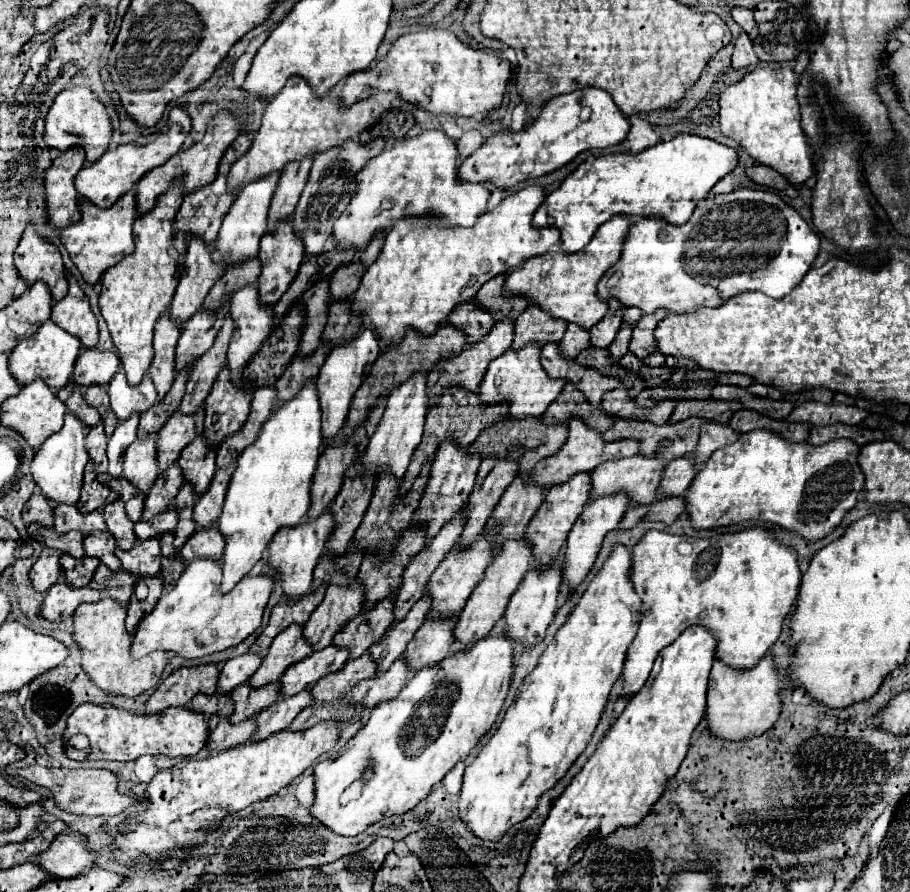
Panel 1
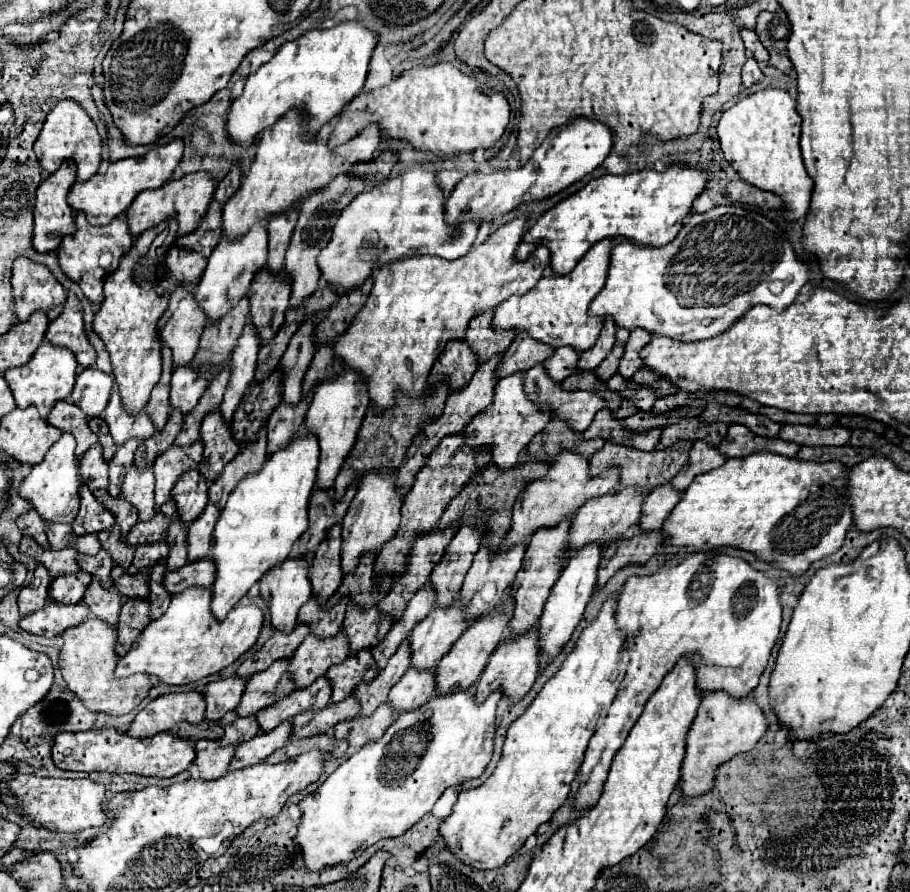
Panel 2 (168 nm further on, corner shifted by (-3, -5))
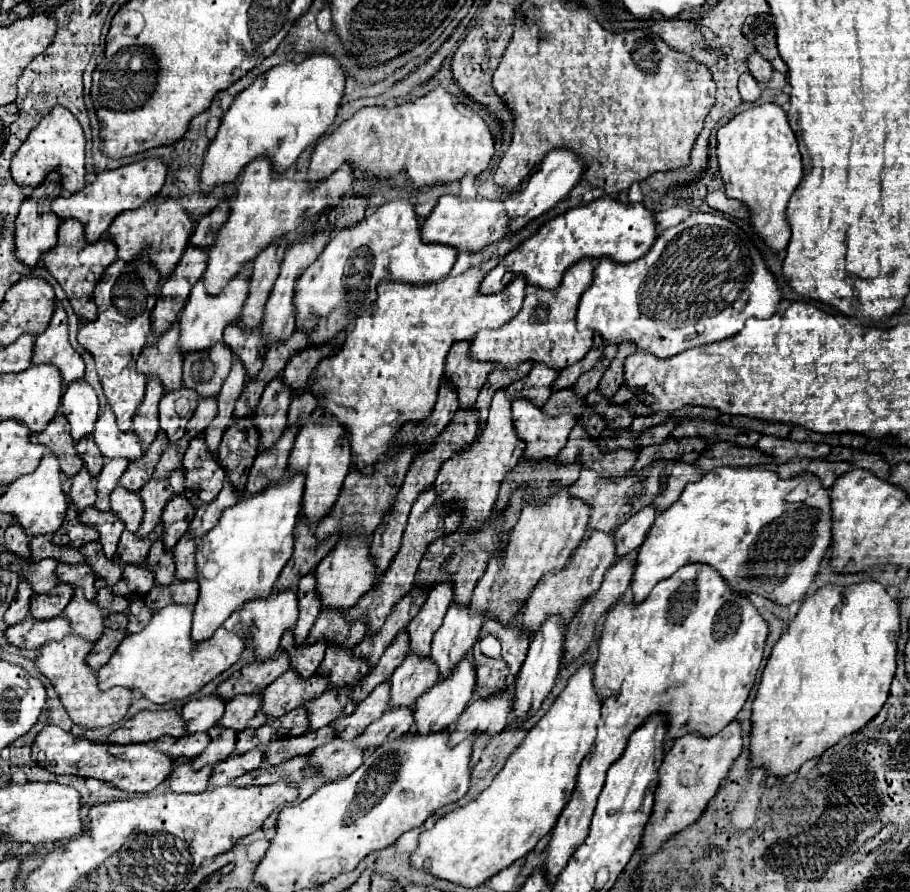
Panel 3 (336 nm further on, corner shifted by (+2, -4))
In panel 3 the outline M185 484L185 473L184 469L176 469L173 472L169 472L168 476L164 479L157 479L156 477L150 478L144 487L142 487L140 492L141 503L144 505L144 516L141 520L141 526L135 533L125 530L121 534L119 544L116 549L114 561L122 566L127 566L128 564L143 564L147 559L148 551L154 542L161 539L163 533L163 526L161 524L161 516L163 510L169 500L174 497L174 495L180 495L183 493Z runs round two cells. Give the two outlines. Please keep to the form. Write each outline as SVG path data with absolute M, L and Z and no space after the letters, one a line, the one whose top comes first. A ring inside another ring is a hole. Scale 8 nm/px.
M176 469L169 472L164 479L150 478L140 492L141 503L144 505L144 516L141 520L141 526L135 532L138 536L147 536L152 530L161 523L163 510L169 500L174 495L183 493L185 484L184 469Z
M161 523L157 524L151 534L143 537L125 530L121 534L113 560L122 566L145 563L150 547L154 542L161 539L162 533L163 526Z

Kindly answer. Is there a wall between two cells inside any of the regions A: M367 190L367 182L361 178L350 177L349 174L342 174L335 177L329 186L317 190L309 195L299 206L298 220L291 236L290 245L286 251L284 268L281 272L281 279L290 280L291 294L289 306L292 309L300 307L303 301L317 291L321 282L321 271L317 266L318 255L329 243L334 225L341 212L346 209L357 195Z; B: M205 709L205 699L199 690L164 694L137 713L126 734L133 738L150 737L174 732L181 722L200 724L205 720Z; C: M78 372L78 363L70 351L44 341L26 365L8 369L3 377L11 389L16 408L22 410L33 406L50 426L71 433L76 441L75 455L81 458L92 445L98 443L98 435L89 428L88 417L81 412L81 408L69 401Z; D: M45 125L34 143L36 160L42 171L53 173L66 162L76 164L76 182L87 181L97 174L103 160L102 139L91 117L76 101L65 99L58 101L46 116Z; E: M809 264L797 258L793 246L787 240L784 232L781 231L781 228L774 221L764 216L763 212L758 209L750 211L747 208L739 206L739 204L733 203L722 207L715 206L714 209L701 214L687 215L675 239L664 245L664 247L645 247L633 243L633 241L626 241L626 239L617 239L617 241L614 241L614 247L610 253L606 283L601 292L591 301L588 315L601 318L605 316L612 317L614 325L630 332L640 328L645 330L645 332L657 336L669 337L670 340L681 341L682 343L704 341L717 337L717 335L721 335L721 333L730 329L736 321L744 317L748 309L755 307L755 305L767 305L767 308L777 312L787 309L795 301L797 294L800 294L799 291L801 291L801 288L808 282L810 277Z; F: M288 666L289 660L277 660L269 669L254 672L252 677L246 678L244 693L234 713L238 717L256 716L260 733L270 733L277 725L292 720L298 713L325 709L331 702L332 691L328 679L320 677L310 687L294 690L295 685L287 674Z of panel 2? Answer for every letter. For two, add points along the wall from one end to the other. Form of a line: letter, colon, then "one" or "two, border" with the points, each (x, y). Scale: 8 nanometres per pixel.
A: one
B: one
C: two, border (68, 401), (65, 399), (60, 400), (48, 412), (46, 420)
D: one
E: one
F: two, border (293, 690), (270, 707), (261, 709), (256, 715)

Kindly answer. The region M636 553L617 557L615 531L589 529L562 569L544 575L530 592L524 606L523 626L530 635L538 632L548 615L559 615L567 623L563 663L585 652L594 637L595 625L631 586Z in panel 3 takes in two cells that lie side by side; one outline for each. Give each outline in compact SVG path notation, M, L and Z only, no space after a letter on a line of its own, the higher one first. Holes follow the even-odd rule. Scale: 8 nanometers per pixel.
M589 529L580 544L572 552L564 568L544 575L530 592L528 600L521 608L523 611L523 626L527 632L530 635L538 632L540 625L547 620L548 615L559 615L565 623L570 623L581 604L589 596L592 596L597 588L600 588L606 570L616 562L616 559L615 531L604 532Z
M630 553L625 556L617 557L616 562L606 570L600 588L597 588L596 592L581 604L581 607L577 609L570 623L567 623L564 644L565 652L563 655L564 664L574 661L581 653L586 651L594 637L595 625L597 622L604 619L605 614L608 613L611 606L614 606L614 604L623 597L626 589L631 586L632 575L635 572L635 555L636 553Z

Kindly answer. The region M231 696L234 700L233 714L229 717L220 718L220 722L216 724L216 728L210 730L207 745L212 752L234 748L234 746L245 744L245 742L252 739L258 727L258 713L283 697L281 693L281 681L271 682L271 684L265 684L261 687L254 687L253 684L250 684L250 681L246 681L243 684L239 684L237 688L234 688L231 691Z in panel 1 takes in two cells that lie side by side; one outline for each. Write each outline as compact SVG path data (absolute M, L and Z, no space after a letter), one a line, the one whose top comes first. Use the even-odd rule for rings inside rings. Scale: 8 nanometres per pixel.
M250 681L239 684L231 691L234 700L234 712L229 716L232 723L242 722L247 717L258 714L264 708L281 700L281 681L254 687Z
M254 714L237 723L232 723L229 717L220 718L216 728L210 730L207 745L212 752L217 752L245 744L257 731L257 715Z

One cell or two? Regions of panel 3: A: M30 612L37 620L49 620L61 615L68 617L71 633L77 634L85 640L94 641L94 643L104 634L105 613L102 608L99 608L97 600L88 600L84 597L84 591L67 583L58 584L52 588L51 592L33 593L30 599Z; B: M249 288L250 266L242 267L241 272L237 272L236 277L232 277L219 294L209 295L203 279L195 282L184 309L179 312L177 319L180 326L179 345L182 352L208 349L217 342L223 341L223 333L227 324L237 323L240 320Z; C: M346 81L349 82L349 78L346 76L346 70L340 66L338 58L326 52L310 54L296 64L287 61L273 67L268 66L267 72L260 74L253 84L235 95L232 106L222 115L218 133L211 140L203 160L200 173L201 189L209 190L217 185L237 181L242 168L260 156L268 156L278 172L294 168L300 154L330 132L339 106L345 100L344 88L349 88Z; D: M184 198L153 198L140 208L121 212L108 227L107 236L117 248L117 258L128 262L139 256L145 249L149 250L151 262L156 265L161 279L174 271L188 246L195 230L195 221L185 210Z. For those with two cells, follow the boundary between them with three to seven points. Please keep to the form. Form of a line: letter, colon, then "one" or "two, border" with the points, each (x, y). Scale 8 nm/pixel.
A: two, border (74, 587), (73, 594), (61, 614)
B: one
C: one
D: one

